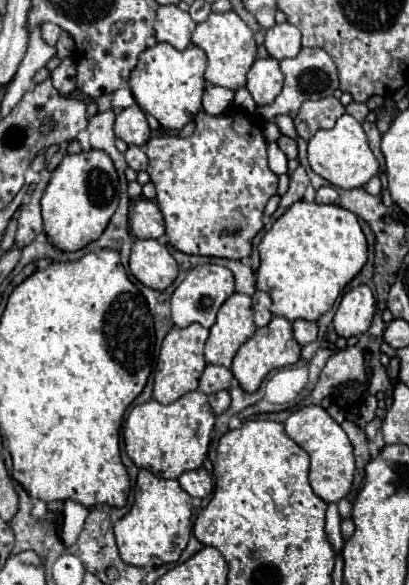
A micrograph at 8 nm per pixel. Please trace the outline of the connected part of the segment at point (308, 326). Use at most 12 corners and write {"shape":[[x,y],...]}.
{"shape":[[295,320],[295,340],[305,346],[317,338],[317,322]]}

